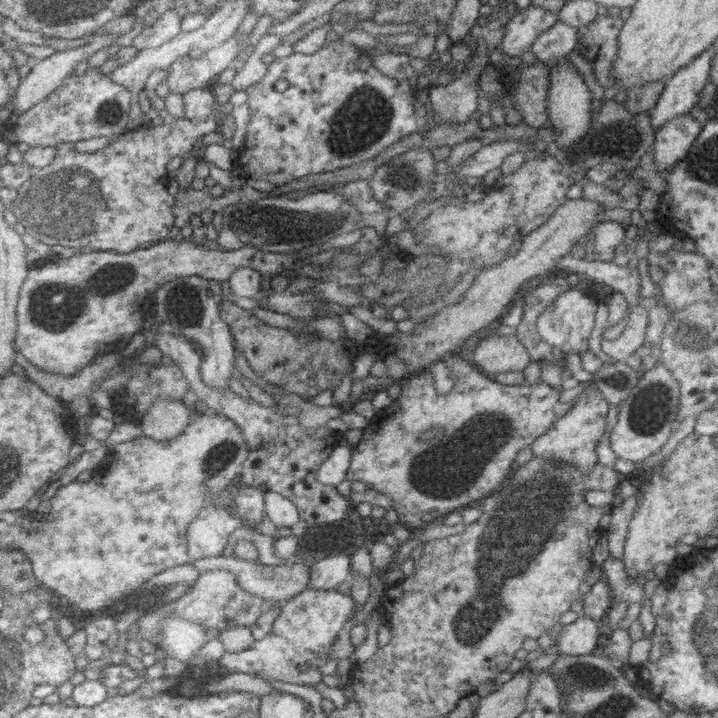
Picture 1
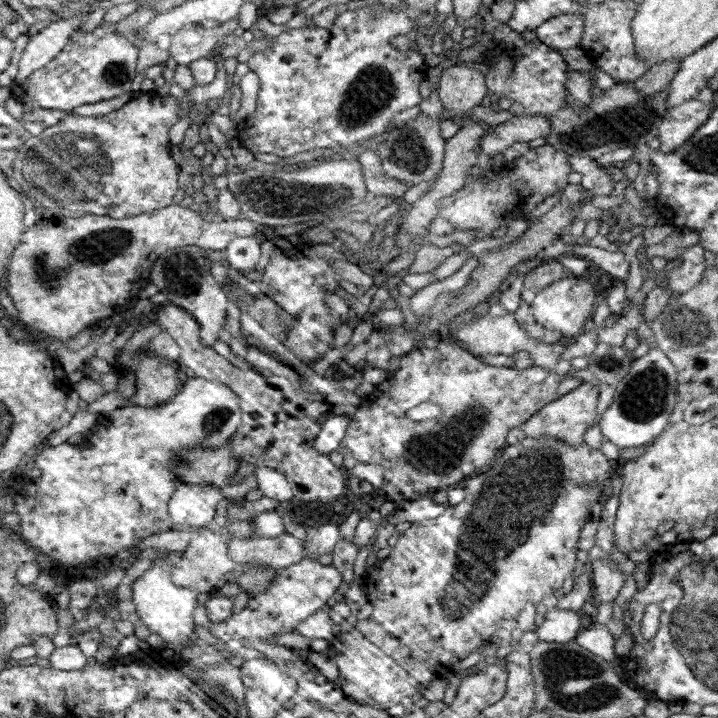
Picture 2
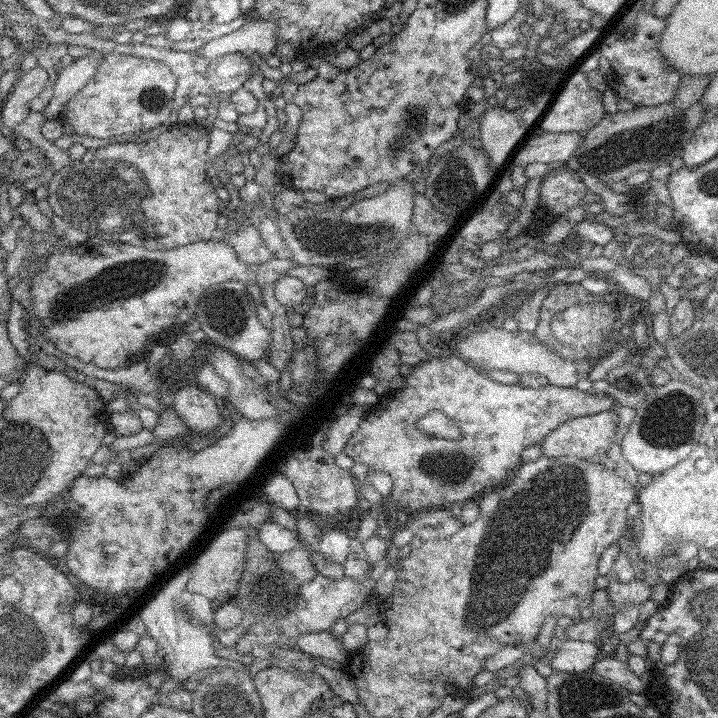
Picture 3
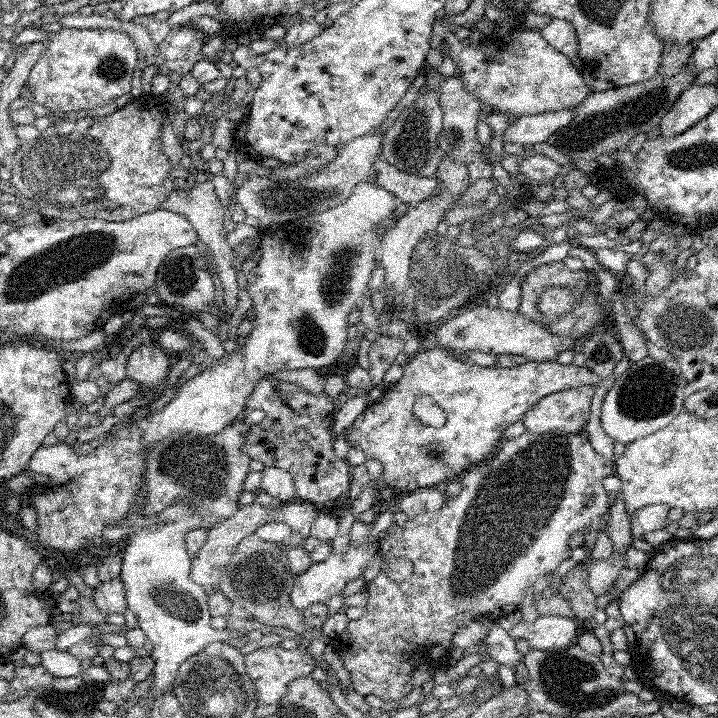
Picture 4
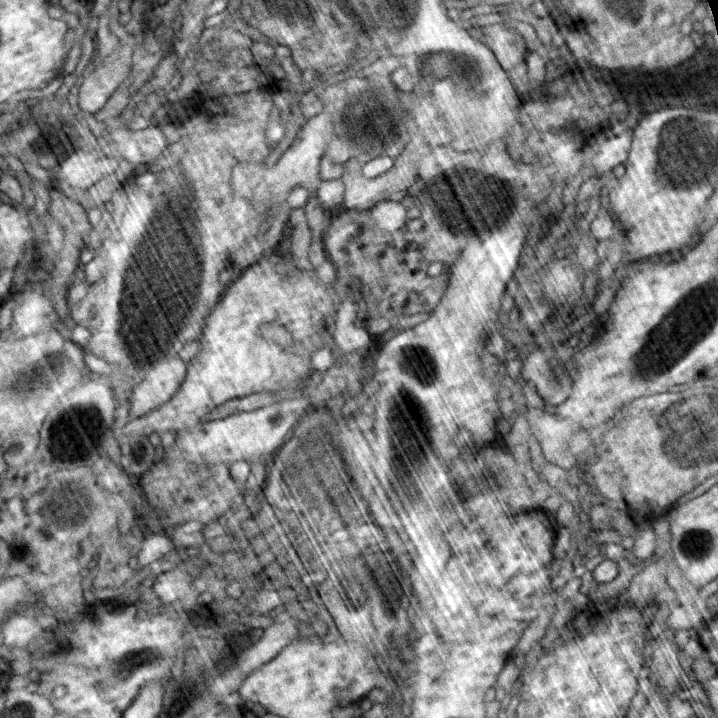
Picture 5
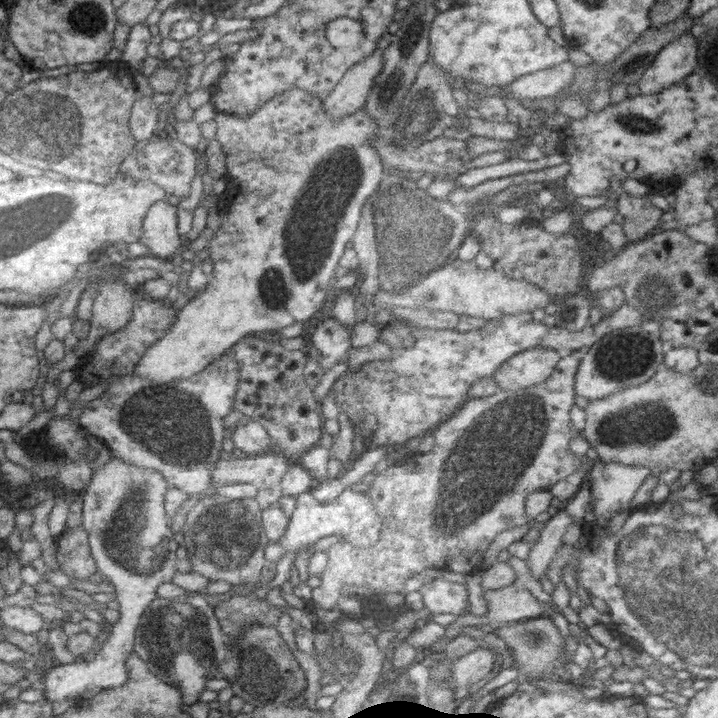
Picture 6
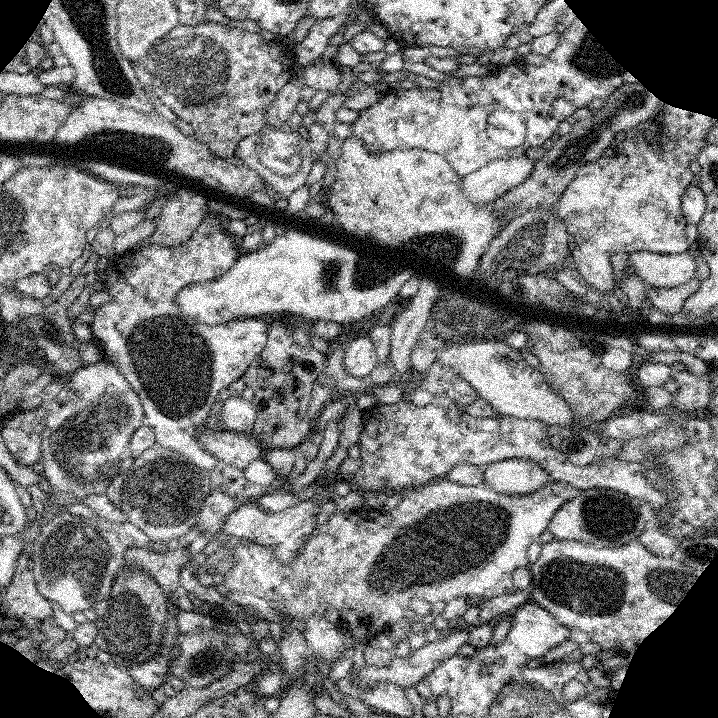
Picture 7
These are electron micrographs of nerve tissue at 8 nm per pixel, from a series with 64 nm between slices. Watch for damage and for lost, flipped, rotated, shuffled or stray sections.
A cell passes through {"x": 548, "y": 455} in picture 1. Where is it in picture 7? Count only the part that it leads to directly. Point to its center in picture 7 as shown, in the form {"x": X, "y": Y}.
{"x": 523, "y": 478}

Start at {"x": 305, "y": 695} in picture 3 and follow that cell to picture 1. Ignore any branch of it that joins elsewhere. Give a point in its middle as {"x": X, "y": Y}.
{"x": 285, "y": 717}

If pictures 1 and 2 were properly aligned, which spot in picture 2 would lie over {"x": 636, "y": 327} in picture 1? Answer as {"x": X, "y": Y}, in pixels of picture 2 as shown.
{"x": 633, "y": 316}

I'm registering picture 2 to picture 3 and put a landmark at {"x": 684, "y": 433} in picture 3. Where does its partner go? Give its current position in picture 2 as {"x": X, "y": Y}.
{"x": 661, "y": 405}

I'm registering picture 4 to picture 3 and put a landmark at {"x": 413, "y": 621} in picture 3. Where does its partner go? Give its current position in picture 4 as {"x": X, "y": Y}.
{"x": 395, "y": 599}

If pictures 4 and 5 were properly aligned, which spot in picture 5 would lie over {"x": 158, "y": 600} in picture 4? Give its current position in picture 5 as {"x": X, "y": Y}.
{"x": 460, "y": 62}

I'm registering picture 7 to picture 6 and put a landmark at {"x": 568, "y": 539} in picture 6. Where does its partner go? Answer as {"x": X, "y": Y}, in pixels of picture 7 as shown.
{"x": 466, "y": 658}

